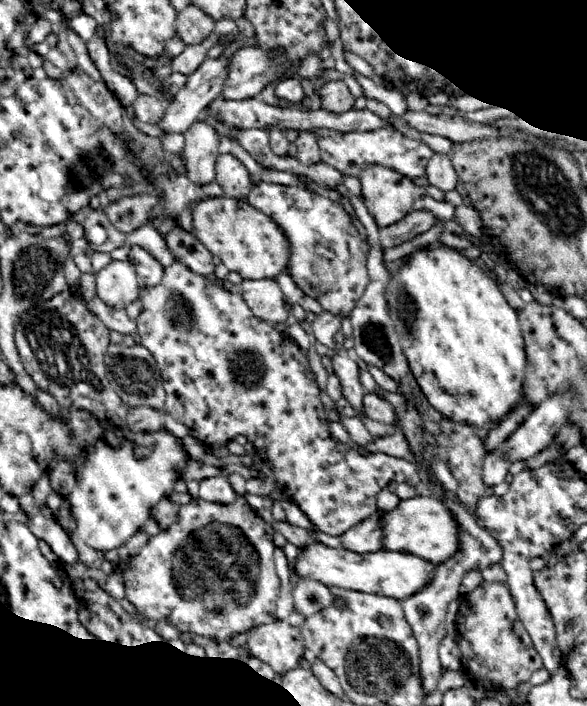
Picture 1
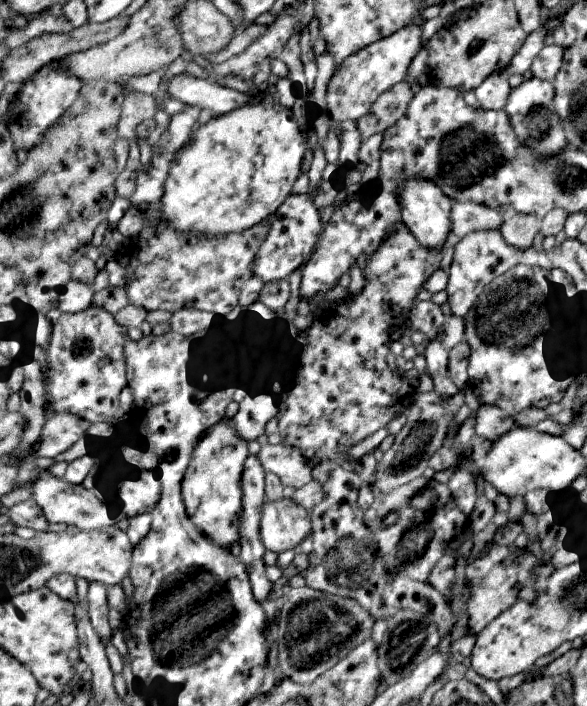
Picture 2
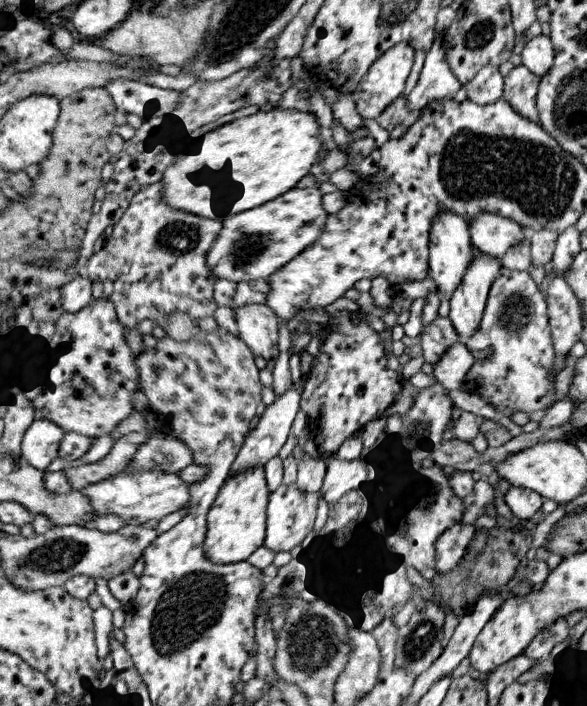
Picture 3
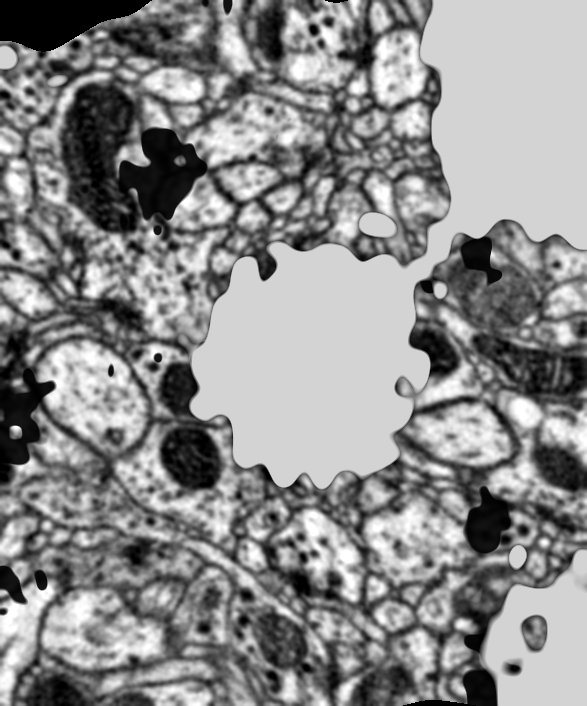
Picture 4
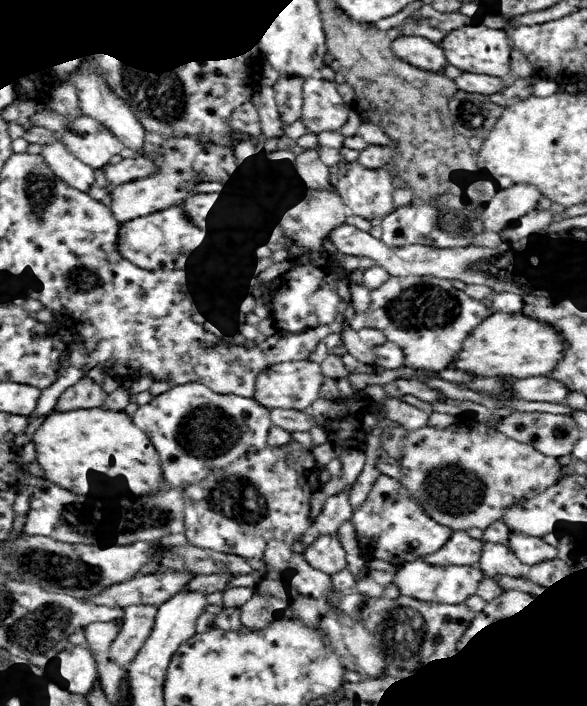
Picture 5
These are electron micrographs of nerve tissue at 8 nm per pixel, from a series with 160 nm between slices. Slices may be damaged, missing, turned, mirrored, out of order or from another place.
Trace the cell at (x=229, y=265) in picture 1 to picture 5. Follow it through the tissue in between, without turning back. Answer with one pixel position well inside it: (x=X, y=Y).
(x=504, y=346)

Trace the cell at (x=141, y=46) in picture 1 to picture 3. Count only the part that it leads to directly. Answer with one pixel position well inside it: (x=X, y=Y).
(x=51, y=630)

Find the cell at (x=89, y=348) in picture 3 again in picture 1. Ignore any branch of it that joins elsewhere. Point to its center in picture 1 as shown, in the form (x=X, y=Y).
(x=349, y=152)

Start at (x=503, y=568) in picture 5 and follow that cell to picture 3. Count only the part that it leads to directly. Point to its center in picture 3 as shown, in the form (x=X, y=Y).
(x=39, y=446)

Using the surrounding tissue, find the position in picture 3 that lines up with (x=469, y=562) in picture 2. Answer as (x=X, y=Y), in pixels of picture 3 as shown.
(x=467, y=560)

